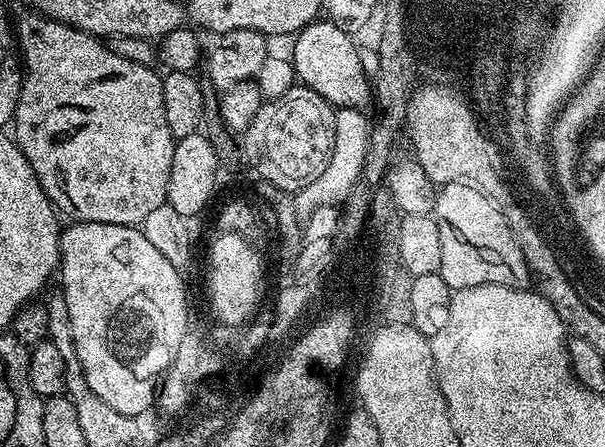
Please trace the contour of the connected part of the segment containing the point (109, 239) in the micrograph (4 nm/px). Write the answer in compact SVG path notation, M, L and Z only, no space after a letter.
M74 222L70 227L63 229L60 234L60 278L62 274L62 287L60 293L66 298L68 317L72 324L72 338L75 341L76 354L83 366L84 376L87 377L88 386L96 392L100 400L116 412L133 416L142 416L155 405L155 397L159 391L159 385L166 374L166 370L173 362L176 352L179 351L180 342L188 335L186 329L186 286L182 283L183 275L148 240L143 236L141 229L133 226L121 226L120 224L96 224L95 222Z

